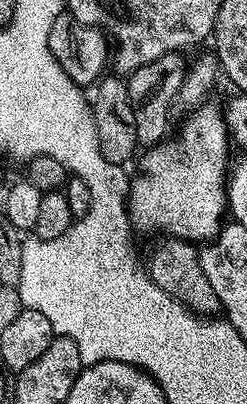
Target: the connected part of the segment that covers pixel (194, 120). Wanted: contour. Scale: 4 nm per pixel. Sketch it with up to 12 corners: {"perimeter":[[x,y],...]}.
{"perimeter":[[202,105],[140,156],[129,222],[209,241],[227,215],[231,140]]}

